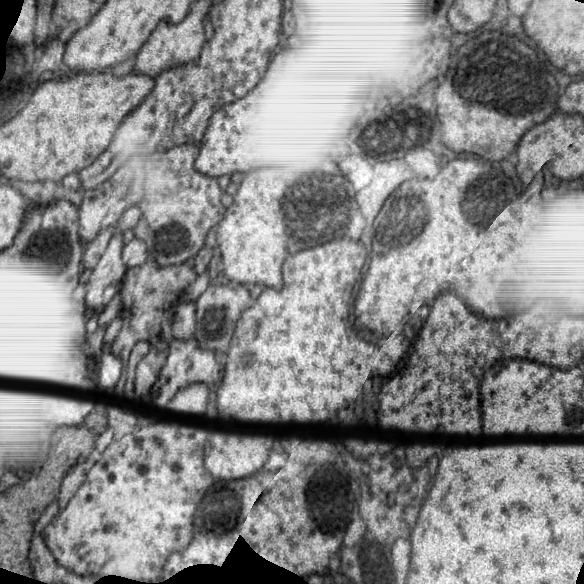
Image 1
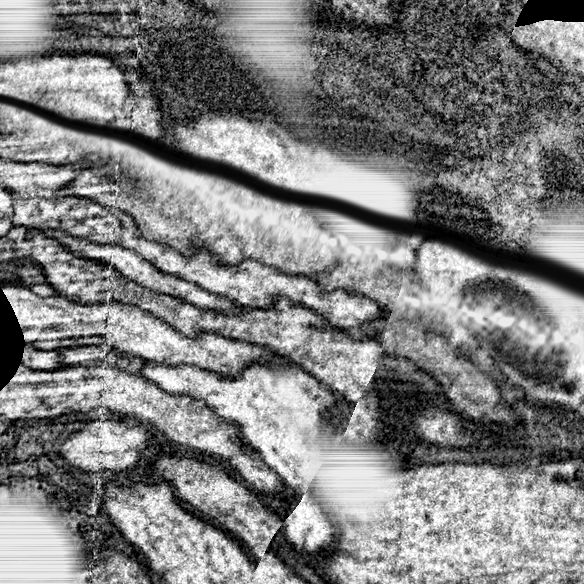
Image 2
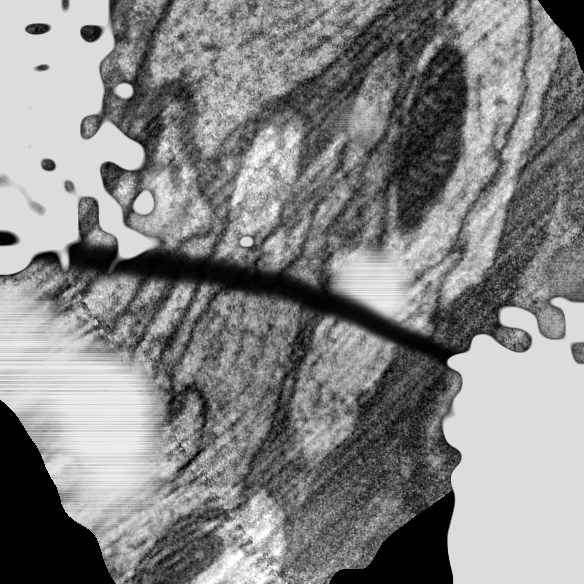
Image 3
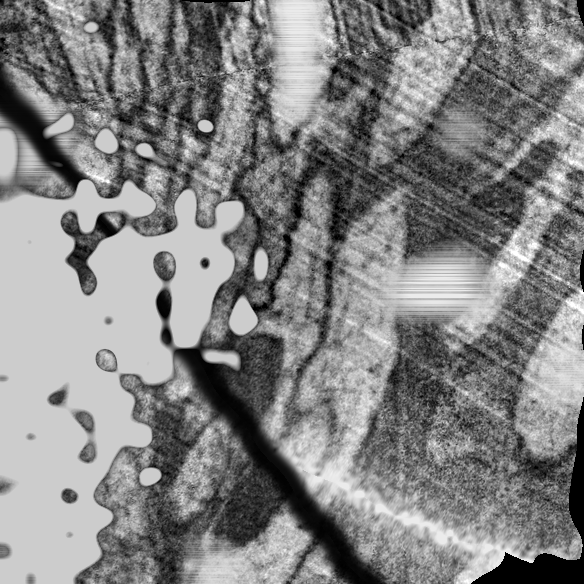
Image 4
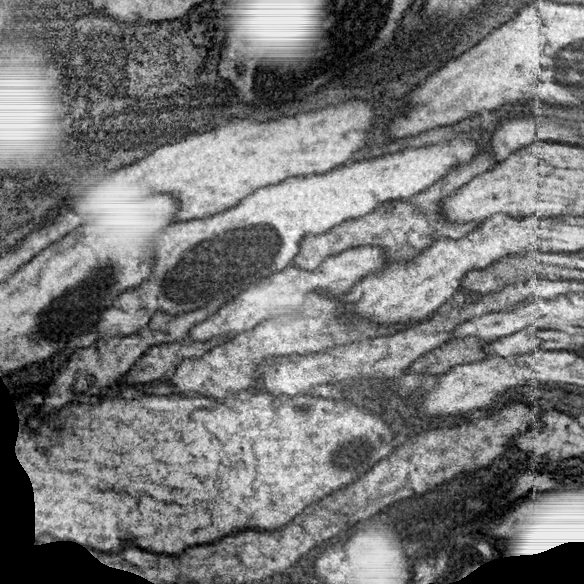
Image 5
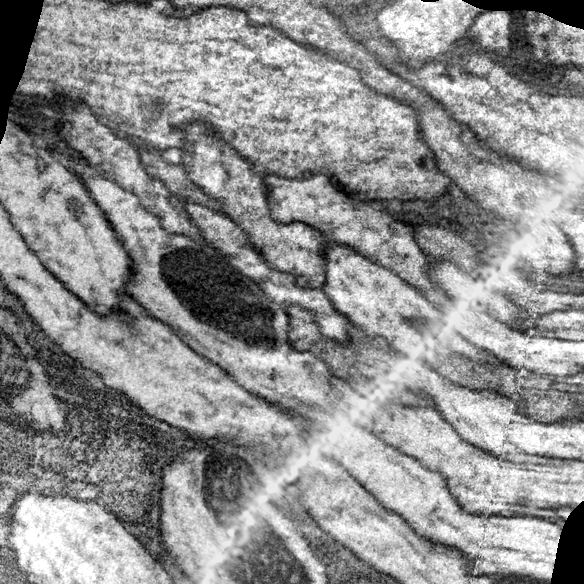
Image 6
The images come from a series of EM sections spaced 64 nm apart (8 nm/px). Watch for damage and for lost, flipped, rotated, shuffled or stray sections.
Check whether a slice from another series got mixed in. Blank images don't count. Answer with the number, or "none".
1

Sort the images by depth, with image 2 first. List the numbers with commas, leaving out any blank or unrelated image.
2, 3, 4, 5, 6

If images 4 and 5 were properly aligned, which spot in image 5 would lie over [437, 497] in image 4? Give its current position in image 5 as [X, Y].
[95, 86]

